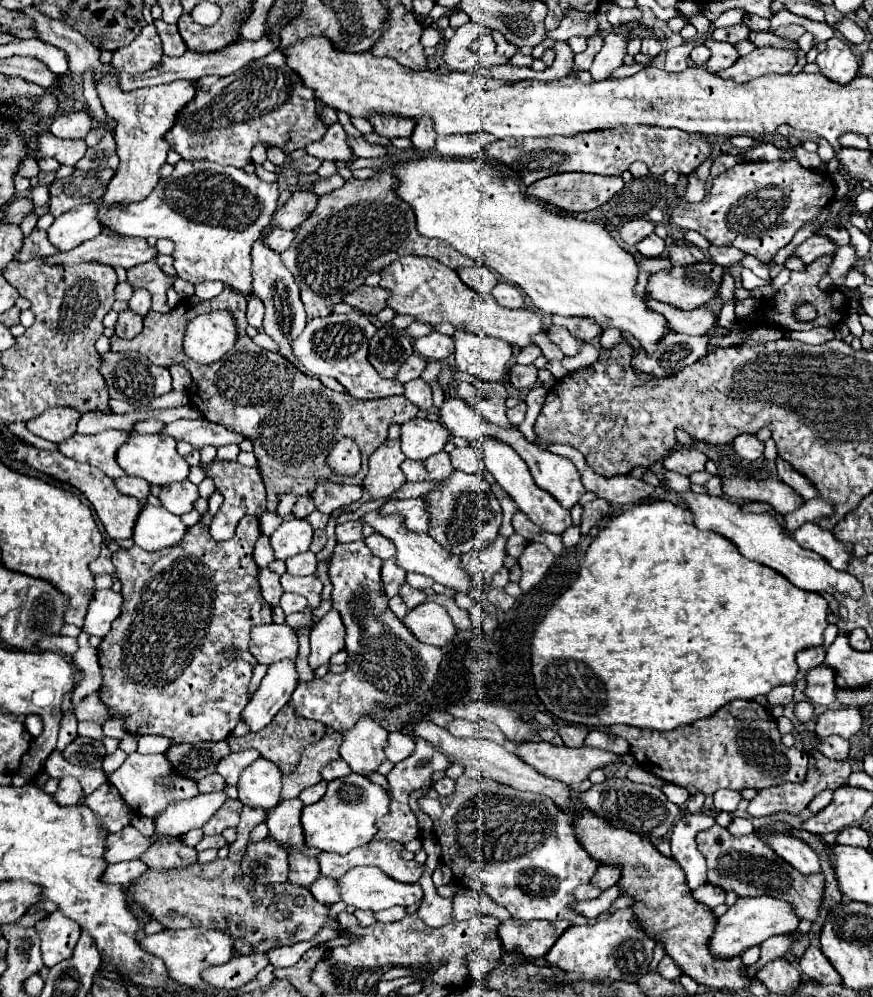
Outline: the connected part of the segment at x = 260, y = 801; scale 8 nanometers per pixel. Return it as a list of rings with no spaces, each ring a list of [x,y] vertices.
[[[256,759],[238,777],[238,799],[248,807],[276,807],[280,801],[280,769],[266,759]]]

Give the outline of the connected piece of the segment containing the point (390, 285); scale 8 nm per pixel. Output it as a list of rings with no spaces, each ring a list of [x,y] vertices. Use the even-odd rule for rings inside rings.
[[[400,257],[394,263],[390,263],[388,267],[380,269],[380,287],[384,287],[390,297],[388,297],[388,307],[394,309],[398,315],[412,315],[416,321],[426,323],[426,325],[438,325],[448,321],[450,325],[454,325],[460,331],[470,331],[470,333],[478,333],[478,335],[490,335],[490,337],[498,337],[508,341],[510,345],[516,347],[526,347],[532,345],[532,335],[538,333],[546,333],[540,317],[534,311],[528,309],[506,309],[502,305],[496,303],[496,299],[492,295],[480,295],[476,291],[472,291],[468,285],[464,285],[458,277],[456,271],[452,271],[450,267],[444,267],[442,263],[436,263],[436,259],[430,257]]]

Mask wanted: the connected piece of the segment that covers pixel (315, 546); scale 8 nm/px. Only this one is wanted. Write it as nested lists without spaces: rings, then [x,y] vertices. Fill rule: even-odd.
[[[316,529],[314,531],[314,537],[312,537],[312,543],[310,543],[310,551],[312,553],[320,553],[326,545],[326,531],[324,529]]]

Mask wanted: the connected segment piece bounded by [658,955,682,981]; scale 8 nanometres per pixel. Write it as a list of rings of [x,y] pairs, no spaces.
[[[664,955],[662,957],[662,961],[660,961],[660,965],[658,965],[658,973],[660,975],[664,975],[666,979],[676,979],[676,977],[680,977],[682,973],[678,971],[678,967],[676,967],[676,963],[672,963],[672,959],[668,959],[668,955]]]

